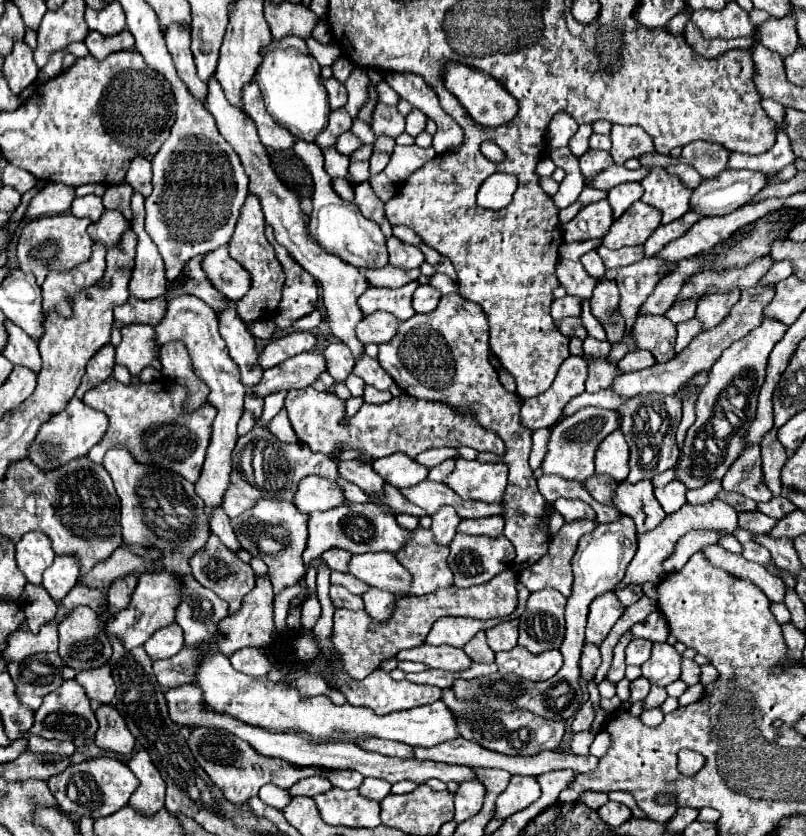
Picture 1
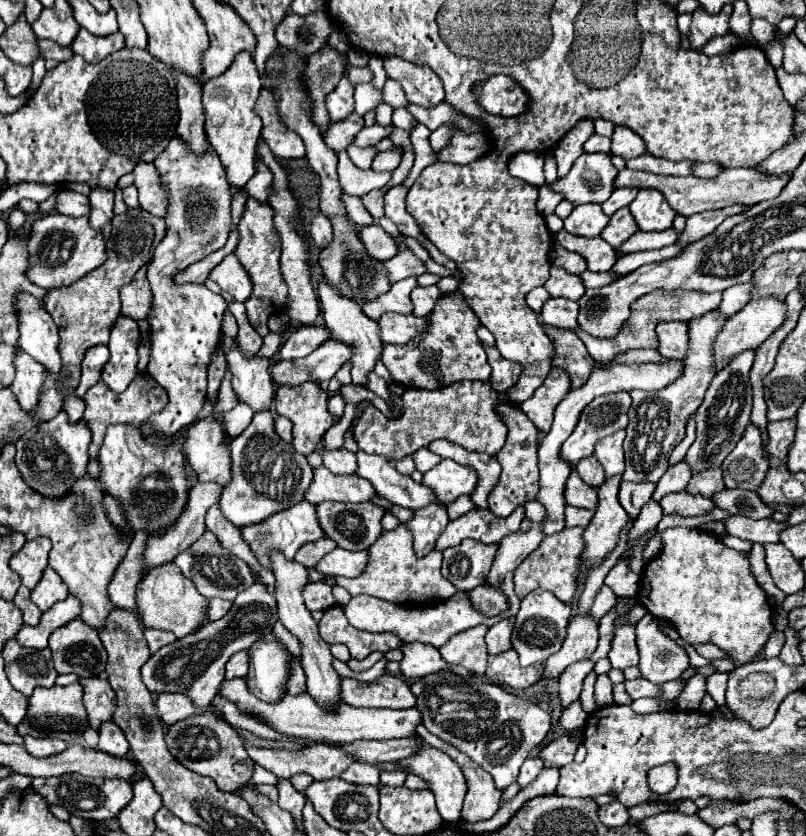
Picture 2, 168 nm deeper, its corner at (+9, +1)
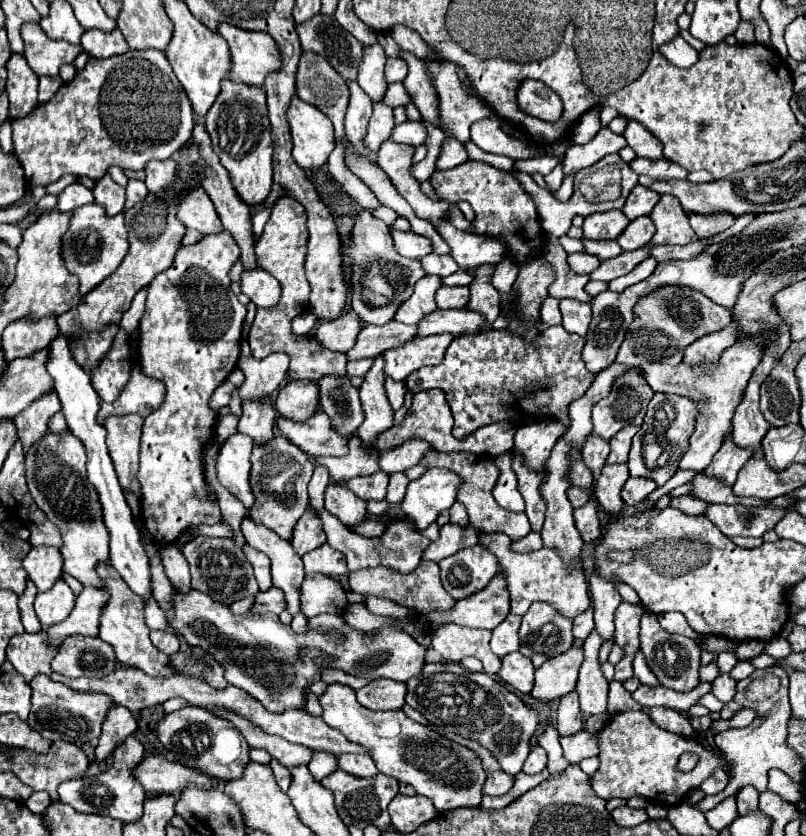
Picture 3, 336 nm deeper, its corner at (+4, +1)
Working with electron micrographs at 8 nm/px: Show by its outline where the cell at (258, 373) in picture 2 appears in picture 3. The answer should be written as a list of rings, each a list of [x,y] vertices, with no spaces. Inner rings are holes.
[[[270,400],[266,402],[246,402],[242,406],[242,418],[238,422],[238,432],[248,434],[254,446],[264,446],[274,438],[276,410]]]

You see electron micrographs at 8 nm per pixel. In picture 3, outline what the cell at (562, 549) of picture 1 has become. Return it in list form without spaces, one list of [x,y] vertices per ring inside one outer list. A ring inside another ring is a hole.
[[[502,532],[496,534],[480,534],[478,544],[488,548],[488,552],[492,552],[498,560],[500,572],[506,578],[506,586],[510,592],[510,612],[512,614],[526,614],[530,604],[540,600],[540,602],[548,602],[550,606],[554,606],[560,614],[564,614],[566,618],[574,620],[576,614],[582,614],[584,610],[588,610],[590,606],[590,594],[588,594],[588,584],[584,578],[584,570],[576,568],[566,568],[560,558],[556,556],[554,550],[550,548],[540,548],[538,552],[530,552],[530,554],[518,554],[510,548],[510,538]]]

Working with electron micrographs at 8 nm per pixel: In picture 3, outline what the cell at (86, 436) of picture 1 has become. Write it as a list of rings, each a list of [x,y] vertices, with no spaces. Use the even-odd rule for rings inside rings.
[[[46,434],[26,454],[26,478],[28,490],[46,514],[46,518],[62,534],[62,558],[64,572],[80,580],[84,586],[104,588],[104,580],[98,576],[98,564],[108,564],[108,530],[102,520],[100,500],[96,502],[96,490],[86,476],[86,450],[82,442],[72,434]]]

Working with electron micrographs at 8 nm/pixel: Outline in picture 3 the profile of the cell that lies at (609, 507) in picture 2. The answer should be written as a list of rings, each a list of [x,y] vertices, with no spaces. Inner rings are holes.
[[[606,464],[604,470],[600,470],[600,476],[596,478],[596,498],[600,502],[600,506],[608,512],[608,514],[620,514],[622,512],[622,496],[620,490],[624,486],[624,482],[628,480],[628,468],[626,464]]]

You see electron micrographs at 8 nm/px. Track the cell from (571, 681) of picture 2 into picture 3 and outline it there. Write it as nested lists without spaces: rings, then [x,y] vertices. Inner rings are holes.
[[[570,692],[560,698],[556,730],[560,732],[560,736],[572,736],[584,730],[584,716],[576,702],[576,692]]]

